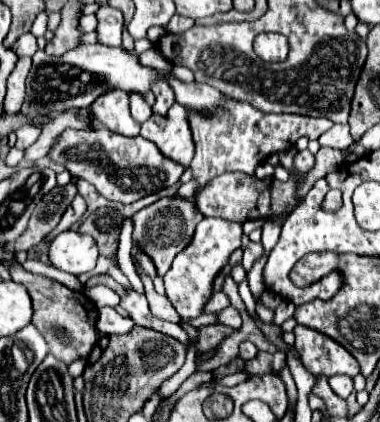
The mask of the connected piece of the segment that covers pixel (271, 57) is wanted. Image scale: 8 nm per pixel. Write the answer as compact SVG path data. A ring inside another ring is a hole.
M259 34L255 38L255 52L267 62L283 62L287 58L287 42L281 34Z

